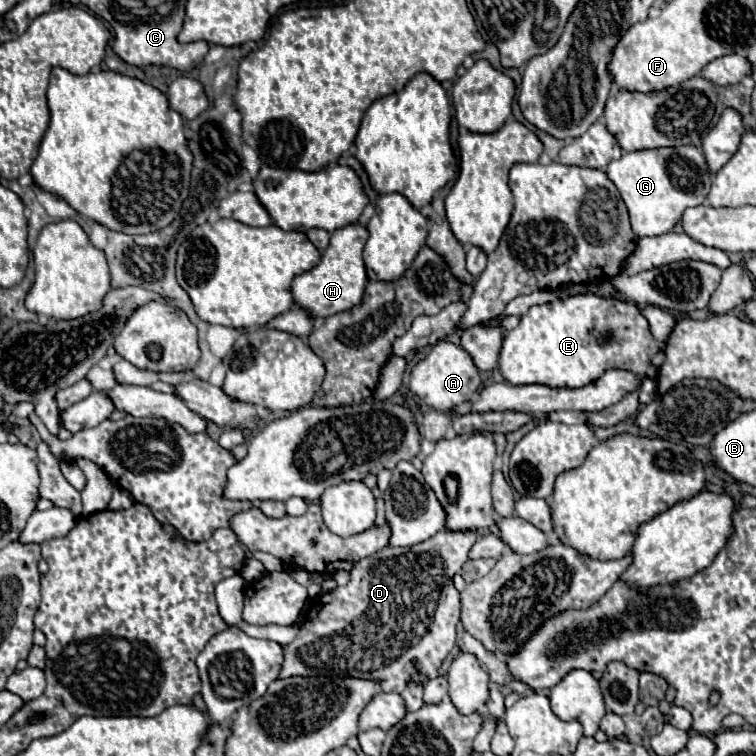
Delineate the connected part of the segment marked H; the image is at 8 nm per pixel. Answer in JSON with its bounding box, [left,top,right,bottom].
[292,224,366,318]

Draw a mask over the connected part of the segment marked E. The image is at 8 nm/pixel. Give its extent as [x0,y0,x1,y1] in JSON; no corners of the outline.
[500,294,660,388]

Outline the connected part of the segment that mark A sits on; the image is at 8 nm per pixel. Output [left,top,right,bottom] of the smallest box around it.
[410,342,480,412]

